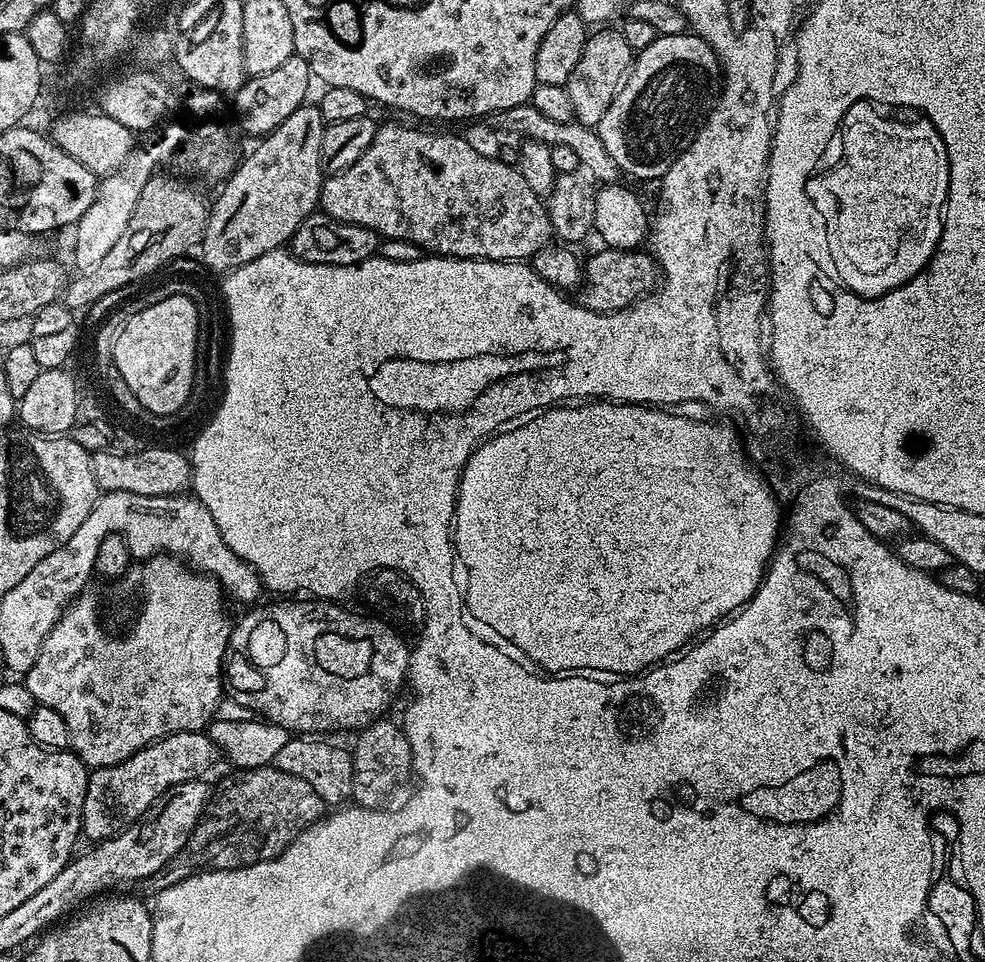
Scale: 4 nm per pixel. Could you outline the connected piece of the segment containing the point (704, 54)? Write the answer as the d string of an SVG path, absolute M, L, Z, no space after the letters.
M683 32L682 34L674 34L673 36L657 35L654 42L650 42L650 46L646 46L646 50L635 53L632 67L628 69L628 74L624 78L623 84L616 92L614 102L610 102L610 110L606 110L606 114L602 114L602 122L598 126L598 133L602 140L606 151L613 158L614 162L619 166L621 173L625 177L633 176L636 180L653 180L659 181L670 170L670 166L676 161L677 156L681 152L685 152L690 146L690 142L694 142L694 138L700 132L700 126L704 123L709 112L716 107L716 101L720 95L722 87L722 69L720 60L714 54L714 50L700 36Z

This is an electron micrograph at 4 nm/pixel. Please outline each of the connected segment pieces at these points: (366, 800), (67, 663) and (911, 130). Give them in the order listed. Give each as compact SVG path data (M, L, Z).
M381 718L359 729L356 748L351 749L353 788L351 799L361 808L379 809L380 804L399 784L404 784L413 775L412 751L403 727Z
M167 554L150 556L146 562L136 567L131 569L127 578L121 579L115 585L115 587L117 586L116 592L120 595L117 600L73 599L61 614L54 630L50 630L50 634L46 634L46 640L42 642L42 650L38 650L38 658L34 662L34 666L30 666L30 670L23 673L22 676L22 683L30 690L30 694L36 699L37 704L45 704L50 706L50 710L58 710L58 714L62 714L68 727L68 742L71 751L76 753L78 759L89 770L114 766L118 762L130 758L148 744L153 744L154 741L166 738L170 734L204 732L217 715L216 707L220 704L220 695L223 692L225 695L226 692L226 681L222 675L222 669L224 655L228 649L230 619L228 620L227 614L224 613L226 596L219 583L211 576L205 576L204 573L189 568L183 559Z
M867 100L850 106L850 110L846 110L843 122L840 123L840 129L832 135L830 146L826 146L826 150L822 154L820 159L822 167L813 172L808 180L810 202L814 202L818 214L822 214L822 218L826 222L826 231L820 232L820 268L826 274L826 278L834 278L846 290L865 298L884 296L892 288L901 288L906 281L913 280L928 265L928 260L934 254L944 229L942 213L944 204L948 201L948 183L950 182L946 146L942 142L938 130L923 114L912 118L916 120L903 120L900 116L903 115L893 114Z

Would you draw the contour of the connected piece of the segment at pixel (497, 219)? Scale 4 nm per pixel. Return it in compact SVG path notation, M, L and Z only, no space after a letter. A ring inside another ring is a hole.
M383 124L377 127L374 134L374 142L354 166L350 166L341 172L333 172L323 181L320 192L319 207L330 218L338 218L338 222L350 222L358 226L366 226L366 230L374 230L381 238L386 240L405 240L414 242L425 253L438 256L456 256L459 260L519 260L521 262L531 261L538 250L547 248L553 239L552 223L548 217L548 209L545 201L526 183L526 178L516 166L502 162L499 158L482 158L469 146L463 135L450 136L446 132L427 132L424 128L411 128L408 124Z

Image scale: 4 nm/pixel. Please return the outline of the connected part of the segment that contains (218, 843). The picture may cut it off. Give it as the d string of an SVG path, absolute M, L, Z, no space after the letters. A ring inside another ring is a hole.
M275 766L245 768L235 774L237 776L217 796L215 793L211 797L204 815L190 834L188 845L172 861L171 870L155 872L139 881L141 897L154 898L162 890L182 882L185 874L197 870L221 872L273 860L290 846L295 836L307 832L309 826L325 815L324 800L314 792L310 783L294 774Z

